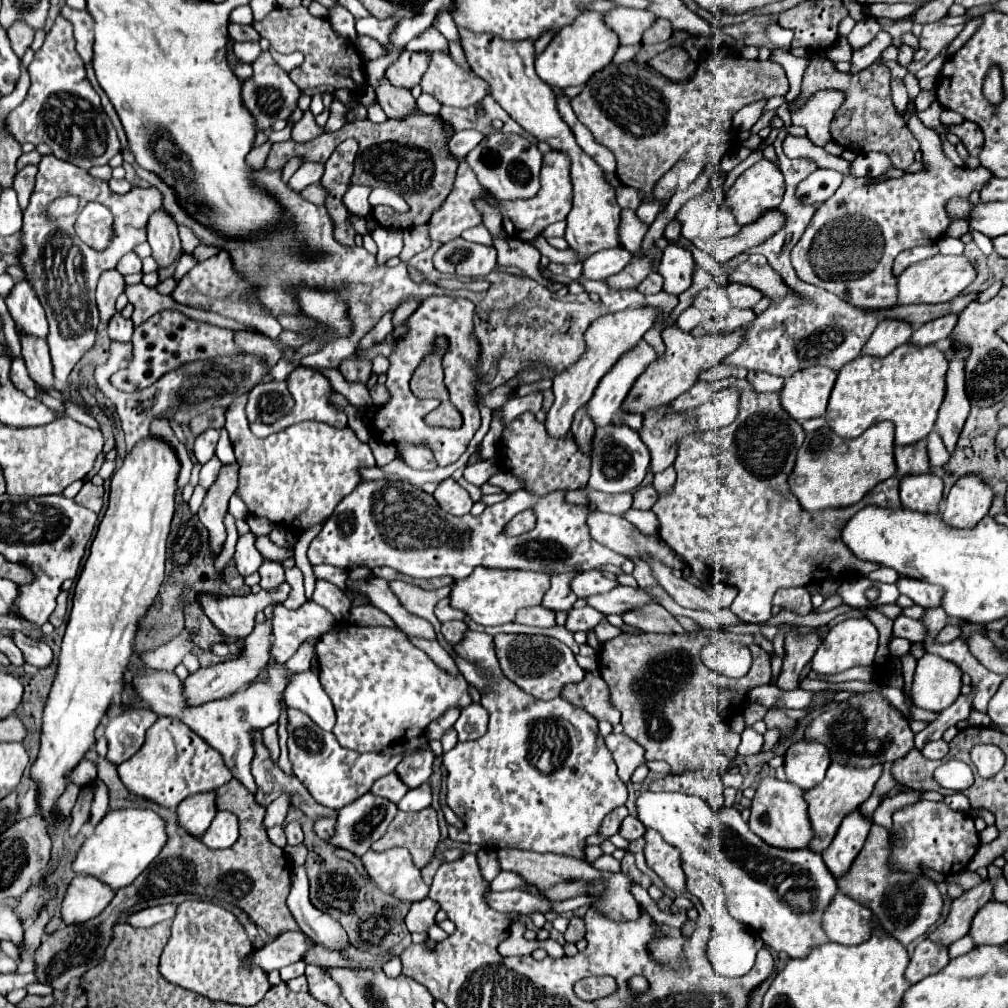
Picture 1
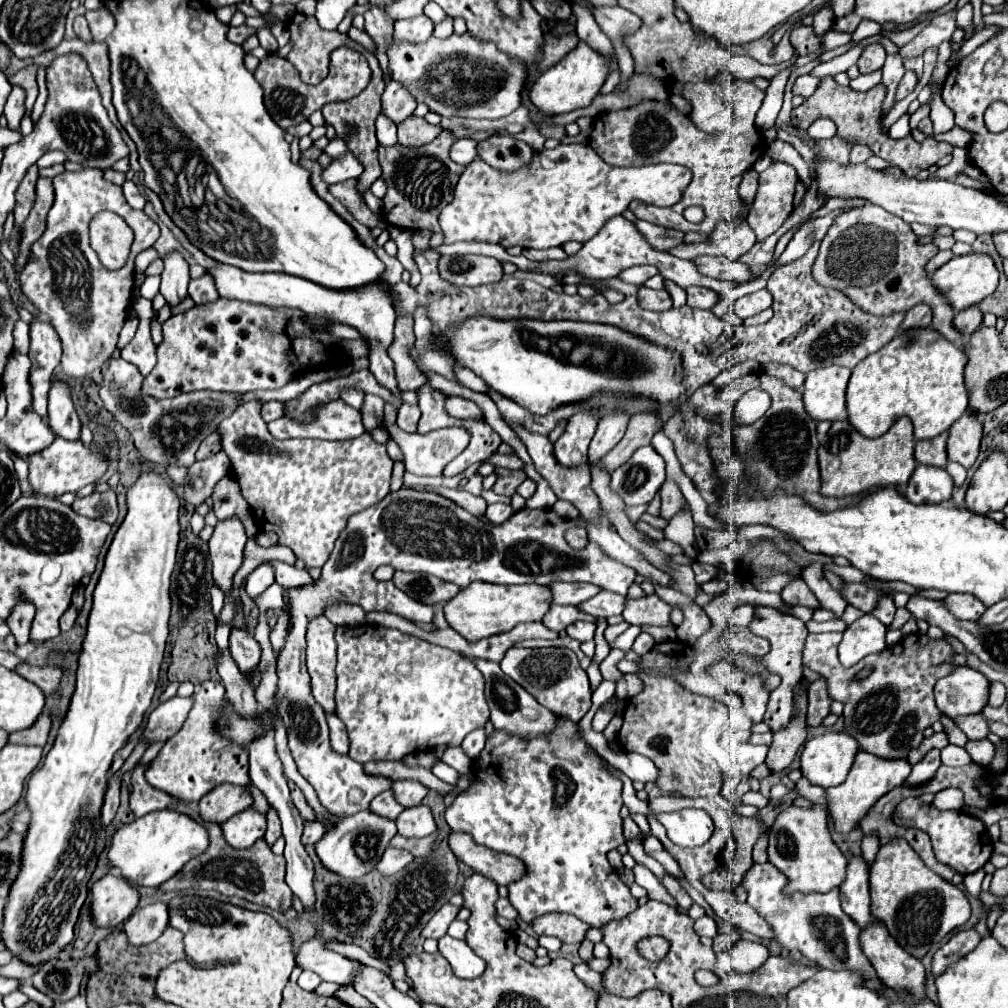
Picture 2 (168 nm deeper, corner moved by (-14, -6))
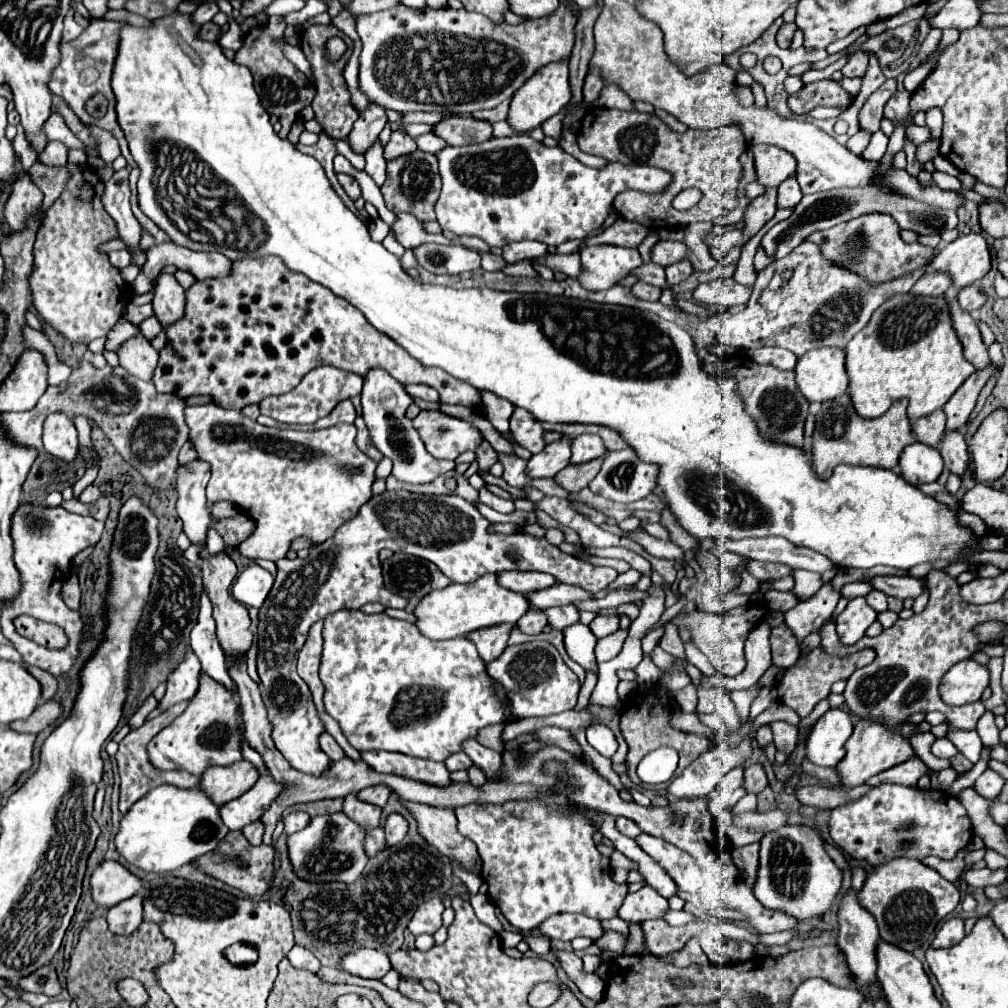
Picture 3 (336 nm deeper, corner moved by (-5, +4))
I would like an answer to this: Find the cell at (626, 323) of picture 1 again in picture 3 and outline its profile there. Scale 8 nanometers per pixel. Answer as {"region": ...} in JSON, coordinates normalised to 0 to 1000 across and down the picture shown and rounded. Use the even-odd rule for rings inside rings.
{"region":[[[559,434],[553,439],[543,441],[543,445],[535,451],[529,451],[523,457],[521,469],[527,475],[541,475],[541,473],[551,473],[559,463],[564,461],[566,453],[566,436]]]}

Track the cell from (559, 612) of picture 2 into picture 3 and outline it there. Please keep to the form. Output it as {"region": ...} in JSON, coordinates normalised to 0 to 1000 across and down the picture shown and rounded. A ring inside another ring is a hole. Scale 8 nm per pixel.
{"region":[[[525,606],[521,608],[515,618],[513,618],[513,624],[517,628],[523,628],[523,630],[535,630],[539,626],[539,610],[537,608],[531,608],[531,606]]]}

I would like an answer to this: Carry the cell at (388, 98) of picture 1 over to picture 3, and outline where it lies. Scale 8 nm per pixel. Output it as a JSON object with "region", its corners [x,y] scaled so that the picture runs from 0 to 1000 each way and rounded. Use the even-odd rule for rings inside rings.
{"region":[[[392,130],[392,132],[388,132],[388,140],[384,142],[380,156],[382,156],[382,160],[390,160],[394,156],[408,154],[410,150],[412,150],[412,138],[398,130]]]}

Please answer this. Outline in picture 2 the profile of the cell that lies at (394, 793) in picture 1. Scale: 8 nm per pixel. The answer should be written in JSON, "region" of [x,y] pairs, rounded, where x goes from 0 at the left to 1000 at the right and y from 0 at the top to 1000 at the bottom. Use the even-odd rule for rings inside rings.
{"region":[[[385,783],[385,785],[377,787],[375,791],[371,791],[371,795],[367,797],[367,805],[371,805],[373,809],[381,809],[385,813],[393,813],[401,805],[401,801],[393,795],[391,785]]]}

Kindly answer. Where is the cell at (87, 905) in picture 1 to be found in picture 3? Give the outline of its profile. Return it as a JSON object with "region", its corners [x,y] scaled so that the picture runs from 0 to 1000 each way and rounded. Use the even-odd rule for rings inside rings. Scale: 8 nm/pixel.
{"region":[[[102,854],[90,868],[92,892],[100,900],[112,900],[132,890],[140,880],[142,874],[116,854]]]}

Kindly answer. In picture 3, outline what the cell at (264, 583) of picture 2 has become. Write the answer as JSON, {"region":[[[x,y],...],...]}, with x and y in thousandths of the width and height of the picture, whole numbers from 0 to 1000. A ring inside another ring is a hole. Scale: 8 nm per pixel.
{"region":[[[249,559],[243,566],[237,568],[231,580],[231,592],[245,602],[257,604],[257,600],[261,600],[269,582],[271,582],[271,570],[261,563]]]}

